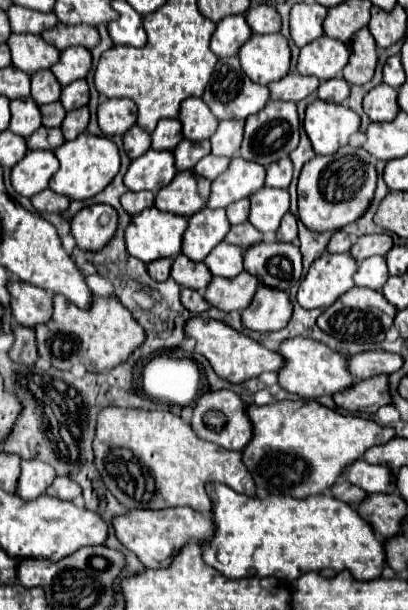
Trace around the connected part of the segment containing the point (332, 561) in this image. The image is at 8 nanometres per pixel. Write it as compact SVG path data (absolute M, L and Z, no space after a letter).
M206 484L206 492L212 502L214 536L210 538L210 542L200 542L202 556L208 566L214 566L228 578L276 576L292 582L306 572L320 572L324 568L330 568L334 572L348 570L356 580L374 580L382 572L382 542L376 538L374 530L358 516L358 512L350 504L336 500L330 494L318 494L302 500L274 494L266 498L250 498L246 494L234 492L226 484Z

